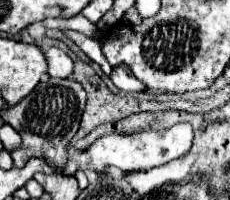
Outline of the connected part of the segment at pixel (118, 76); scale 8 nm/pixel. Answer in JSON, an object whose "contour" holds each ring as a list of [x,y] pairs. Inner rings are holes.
{"contour":[[[116,65],[110,77],[120,91],[144,91],[144,83],[132,77],[132,71],[128,69],[128,65]]]}

